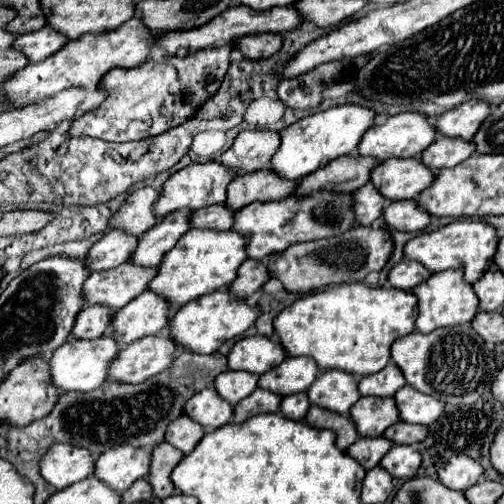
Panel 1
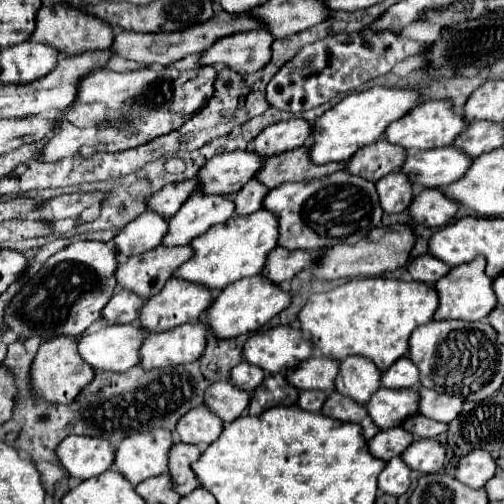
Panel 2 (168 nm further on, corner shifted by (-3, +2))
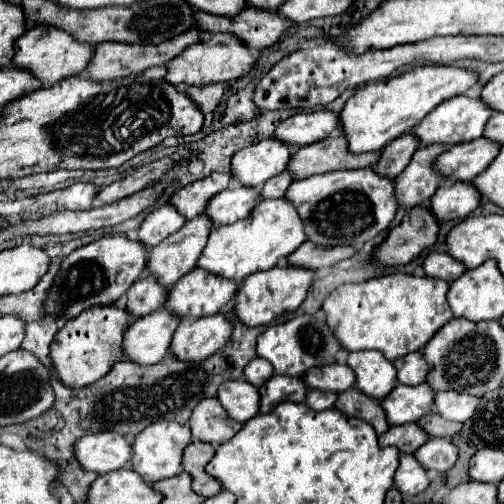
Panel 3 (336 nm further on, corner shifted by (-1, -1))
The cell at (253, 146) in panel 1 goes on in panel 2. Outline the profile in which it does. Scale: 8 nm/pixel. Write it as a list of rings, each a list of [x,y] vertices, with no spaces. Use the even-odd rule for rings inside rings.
[[[291,119],[279,121],[263,129],[263,133],[255,137],[255,141],[251,143],[251,149],[255,149],[255,153],[259,155],[271,157],[307,145],[309,141],[311,141],[311,123],[305,119]]]

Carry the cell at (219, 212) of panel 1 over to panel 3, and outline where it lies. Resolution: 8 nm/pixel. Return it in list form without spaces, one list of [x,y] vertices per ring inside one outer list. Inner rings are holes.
[[[281,172],[279,176],[273,176],[269,178],[261,192],[259,192],[259,200],[269,200],[269,198],[281,198],[287,190],[287,186],[293,182],[293,178],[289,176],[289,172]]]

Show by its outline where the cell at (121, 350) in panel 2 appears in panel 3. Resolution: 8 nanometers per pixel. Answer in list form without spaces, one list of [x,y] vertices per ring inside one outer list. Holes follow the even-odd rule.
[[[157,310],[149,316],[135,320],[123,334],[121,360],[133,364],[157,364],[169,352],[169,340],[179,320],[173,320],[169,312]]]

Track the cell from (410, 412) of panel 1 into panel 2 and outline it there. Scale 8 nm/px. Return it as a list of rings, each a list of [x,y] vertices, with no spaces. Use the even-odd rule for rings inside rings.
[[[421,387],[419,393],[421,393],[419,413],[429,417],[429,419],[449,423],[463,409],[463,399],[461,397],[451,397],[451,395],[445,395],[445,393],[435,393],[433,389],[425,389],[425,387]]]

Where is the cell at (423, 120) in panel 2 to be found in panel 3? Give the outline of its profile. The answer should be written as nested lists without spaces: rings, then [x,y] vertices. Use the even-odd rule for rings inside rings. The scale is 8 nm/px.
[[[455,96],[445,102],[441,102],[429,116],[425,116],[419,124],[413,126],[413,136],[419,140],[421,146],[429,144],[443,144],[443,146],[453,146],[461,142],[471,142],[483,134],[483,128],[493,112],[483,104],[481,98],[467,98],[467,96]]]

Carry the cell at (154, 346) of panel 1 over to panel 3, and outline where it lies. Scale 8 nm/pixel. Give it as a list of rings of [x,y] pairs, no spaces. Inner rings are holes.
[[[223,314],[183,320],[173,334],[169,352],[183,362],[201,362],[215,354],[231,336],[231,322]]]

